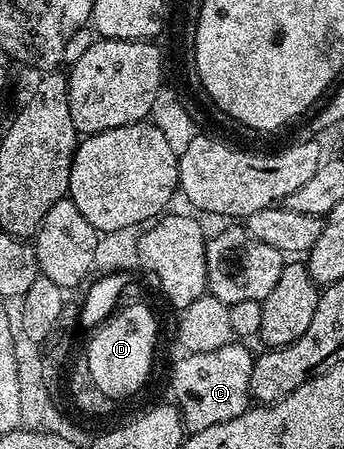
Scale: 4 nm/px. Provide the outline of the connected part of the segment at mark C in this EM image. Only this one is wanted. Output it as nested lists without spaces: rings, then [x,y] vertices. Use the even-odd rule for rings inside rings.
[[[230,343],[219,347],[219,351],[185,353],[182,361],[174,363],[169,385],[177,396],[175,404],[189,433],[227,423],[250,408],[249,383],[254,354],[241,345],[244,344]]]

